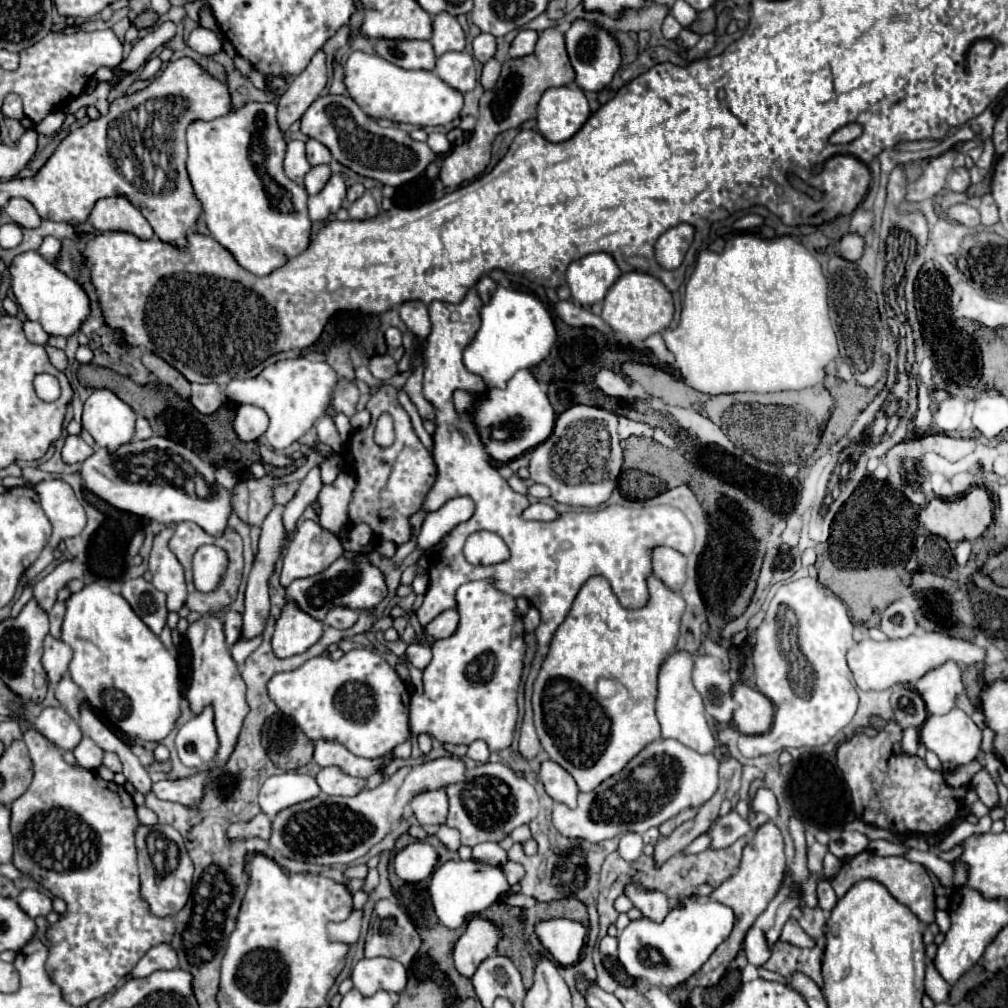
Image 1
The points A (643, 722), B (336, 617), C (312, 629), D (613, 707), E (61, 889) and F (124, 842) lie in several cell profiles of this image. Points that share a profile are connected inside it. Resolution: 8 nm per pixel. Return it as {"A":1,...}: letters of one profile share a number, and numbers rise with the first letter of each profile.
{"A":1,"B":2,"C":3,"D":1,"E":4,"F":4}

